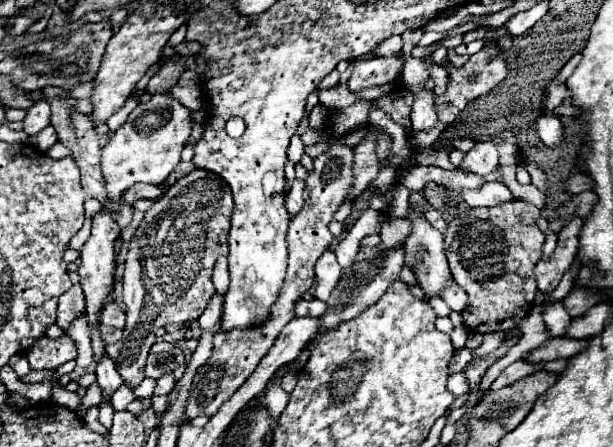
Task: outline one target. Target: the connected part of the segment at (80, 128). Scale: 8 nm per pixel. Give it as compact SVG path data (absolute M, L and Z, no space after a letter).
M42 88L42 100L46 100L52 108L52 126L56 128L56 134L58 134L58 140L68 146L72 150L72 158L76 160L78 168L80 168L80 174L82 174L82 188L86 190L88 196L100 200L104 204L106 200L106 184L104 184L104 178L98 170L98 160L100 160L100 154L102 154L102 148L108 144L110 136L104 134L96 134L94 126L92 126L92 120L88 118L88 114L82 114L76 110L76 100L64 92L62 88Z

